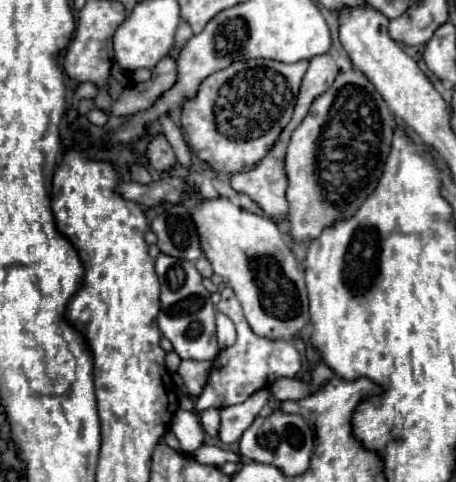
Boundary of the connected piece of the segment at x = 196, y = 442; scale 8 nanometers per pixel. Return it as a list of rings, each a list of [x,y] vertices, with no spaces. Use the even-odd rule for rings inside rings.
[[[178,410],[172,418],[170,430],[176,434],[176,438],[180,440],[180,446],[186,454],[192,454],[194,450],[198,450],[204,444],[204,432],[200,430],[196,412]]]

